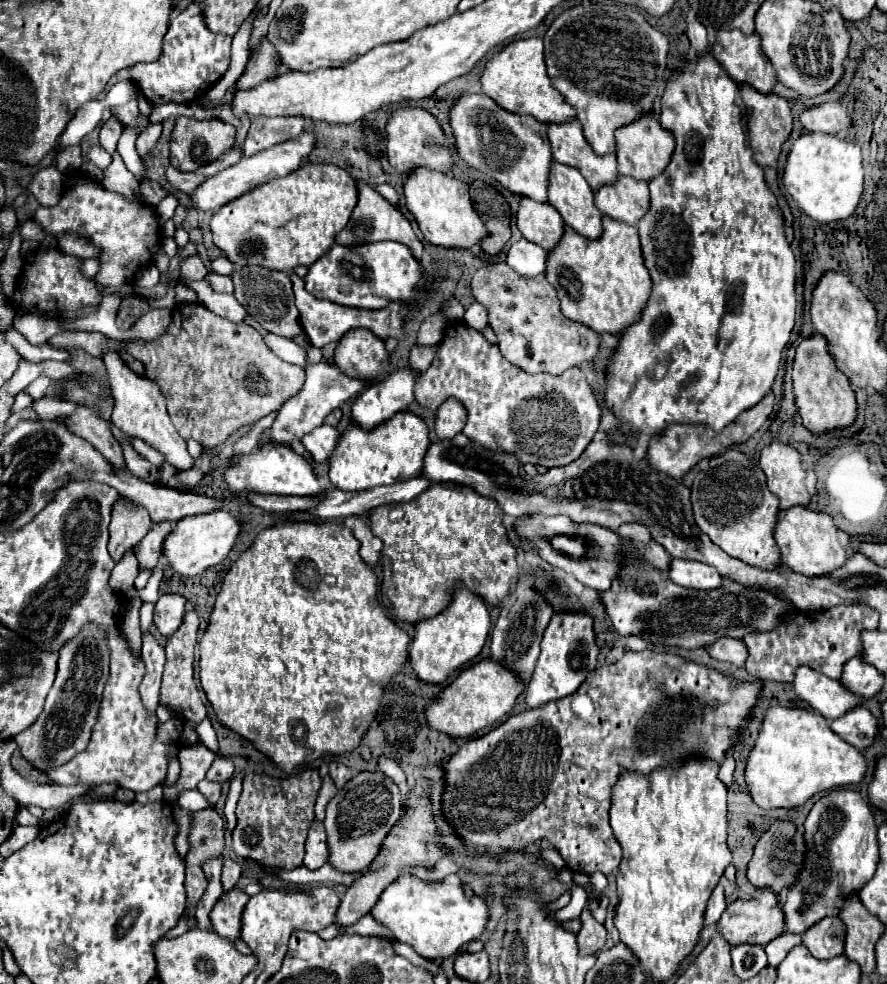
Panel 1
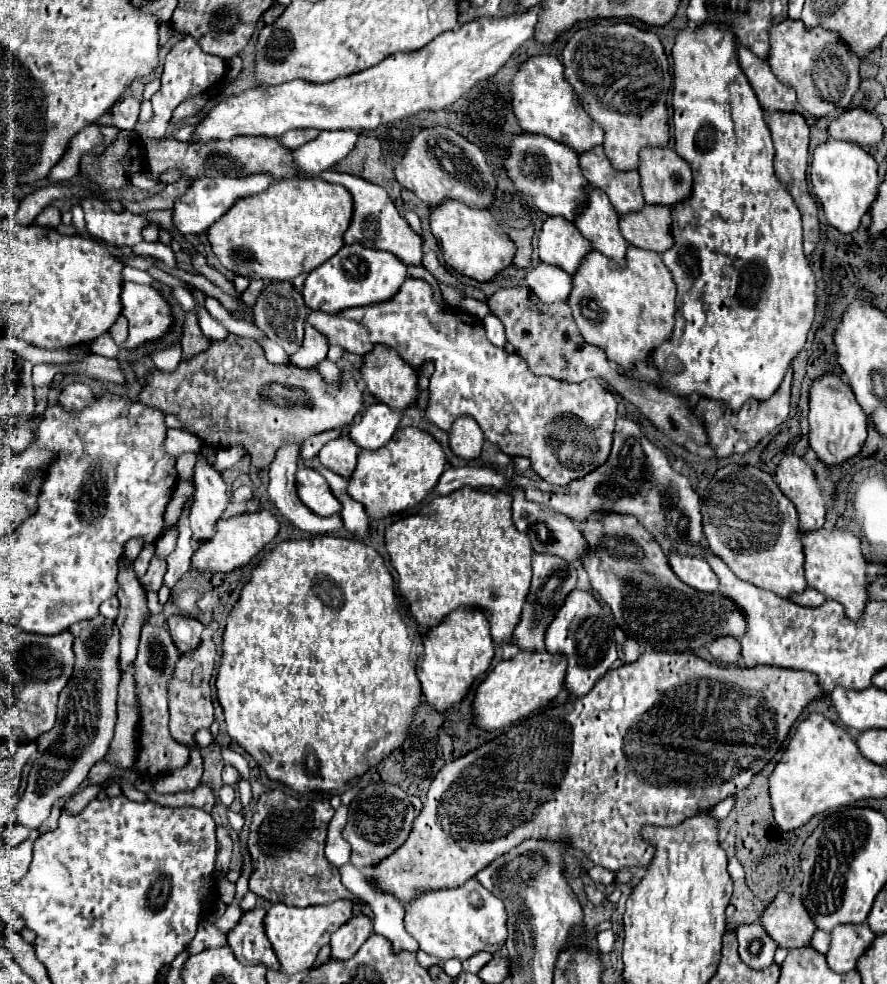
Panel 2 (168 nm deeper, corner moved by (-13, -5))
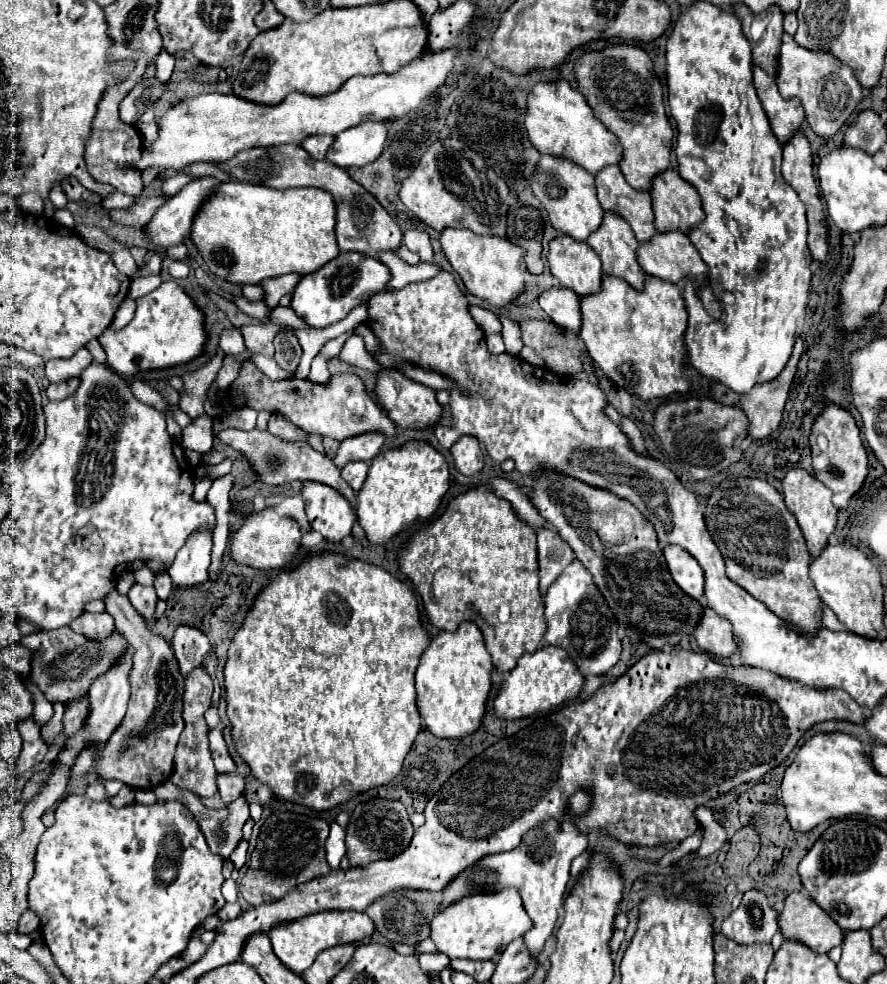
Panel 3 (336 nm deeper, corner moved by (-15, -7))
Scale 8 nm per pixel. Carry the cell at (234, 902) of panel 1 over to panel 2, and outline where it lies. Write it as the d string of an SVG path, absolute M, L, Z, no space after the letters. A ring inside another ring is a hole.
M263 908L247 910L227 934L227 944L241 964L265 964L267 968L279 968L277 956L273 954L273 948L265 936L263 916Z

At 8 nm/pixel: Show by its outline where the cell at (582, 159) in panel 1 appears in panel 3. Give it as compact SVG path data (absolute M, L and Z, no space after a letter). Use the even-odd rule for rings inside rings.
M607 166L595 176L597 198L605 212L615 212L627 220L639 242L649 242L655 234L651 194L631 188L619 166Z

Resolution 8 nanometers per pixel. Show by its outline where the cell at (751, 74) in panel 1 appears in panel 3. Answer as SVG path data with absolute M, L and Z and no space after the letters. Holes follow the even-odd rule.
M759 66L753 68L753 80L755 80L755 90L763 104L763 110L767 112L773 134L777 136L777 140L781 144L787 144L787 140L793 136L793 132L801 130L801 124L805 120L805 112L803 112L799 100L795 100L795 98L785 100L777 92L775 78L767 76Z

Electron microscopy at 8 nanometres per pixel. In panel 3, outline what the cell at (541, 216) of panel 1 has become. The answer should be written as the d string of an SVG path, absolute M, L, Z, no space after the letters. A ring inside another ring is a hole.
M559 236L549 248L551 274L557 278L559 286L573 290L579 298L601 290L603 268L591 246L569 236Z

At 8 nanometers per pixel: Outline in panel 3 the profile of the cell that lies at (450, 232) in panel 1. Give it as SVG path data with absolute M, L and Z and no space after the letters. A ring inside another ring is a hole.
M453 228L443 230L439 240L451 268L461 276L469 294L487 300L495 308L505 308L525 292L531 274L525 266L523 248L515 246L505 238L475 236L469 230L453 230Z

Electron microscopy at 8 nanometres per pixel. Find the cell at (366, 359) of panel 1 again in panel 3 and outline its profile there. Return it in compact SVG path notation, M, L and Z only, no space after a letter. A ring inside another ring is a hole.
M383 370L379 374L379 378L377 378L377 398L383 404L383 408L387 410L389 418L399 428L425 430L425 428L433 428L441 420L443 406L437 402L435 392L431 388L419 384L419 382L413 382L413 380L405 378L397 370Z

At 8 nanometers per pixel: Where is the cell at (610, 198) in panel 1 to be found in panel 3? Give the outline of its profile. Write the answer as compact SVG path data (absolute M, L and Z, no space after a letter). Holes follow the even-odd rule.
M657 232L657 234L651 238L651 242L639 244L637 260L639 260L641 268L643 268L649 276L655 276L655 278L659 278L659 280L663 280L663 282L671 282L671 284L681 286L685 278L695 280L695 282L697 282L697 296L701 298L705 310L709 312L709 316L713 316L715 320L719 320L719 316L721 316L721 302L719 302L719 298L713 294L713 290L709 288L709 284L707 284L707 280L709 280L709 276L707 276L707 264L703 264L699 252L695 250L695 246L691 244L691 240L689 240L685 234L681 234L681 232L659 234L659 232Z

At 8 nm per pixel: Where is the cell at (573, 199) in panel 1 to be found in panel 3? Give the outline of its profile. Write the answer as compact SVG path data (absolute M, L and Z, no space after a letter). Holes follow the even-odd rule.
M607 212L599 230L587 238L587 244L599 254L605 274L623 278L629 286L643 290L647 274L637 264L639 242L623 218Z

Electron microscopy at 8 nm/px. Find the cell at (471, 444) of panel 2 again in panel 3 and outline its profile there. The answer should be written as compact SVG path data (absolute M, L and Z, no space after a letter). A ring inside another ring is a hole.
M461 436L457 444L451 448L451 456L455 468L465 476L475 476L483 468L483 454L479 448L479 440L473 436Z

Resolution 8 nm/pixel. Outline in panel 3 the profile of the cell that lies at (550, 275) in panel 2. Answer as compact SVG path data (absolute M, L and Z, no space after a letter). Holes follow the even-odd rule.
M553 286L539 296L539 306L553 320L553 324L565 328L571 334L579 334L581 328L581 302L575 292Z

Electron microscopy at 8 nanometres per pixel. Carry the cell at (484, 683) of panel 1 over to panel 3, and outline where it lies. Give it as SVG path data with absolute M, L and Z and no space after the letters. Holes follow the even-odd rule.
M541 646L533 654L523 654L517 660L517 668L511 670L503 688L495 698L495 714L505 720L517 720L539 712L561 706L567 700L573 700L581 694L585 678L579 676L579 668L571 664L571 658L559 646Z

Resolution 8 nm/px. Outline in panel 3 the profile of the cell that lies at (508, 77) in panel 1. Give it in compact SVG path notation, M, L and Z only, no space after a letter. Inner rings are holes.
M539 82L531 90L527 98L527 118L525 128L531 144L541 154L553 154L559 158L567 158L579 166L583 166L591 176L611 164L619 164L623 156L623 148L615 134L611 134L591 112L587 100L567 82Z

